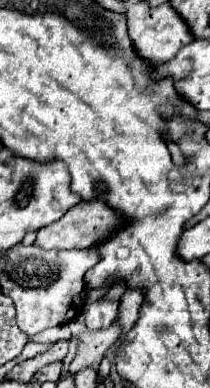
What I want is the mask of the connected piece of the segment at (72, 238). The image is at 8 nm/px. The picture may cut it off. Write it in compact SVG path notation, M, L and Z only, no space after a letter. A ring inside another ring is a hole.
M88 201L78 203L74 209L68 209L66 215L62 215L58 221L42 227L36 231L36 245L42 249L88 249L114 233L122 225L122 219L118 213L114 213L110 207L106 207L102 201Z

